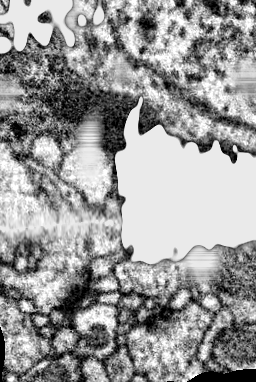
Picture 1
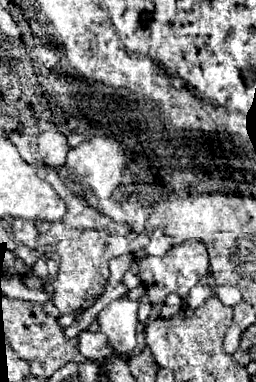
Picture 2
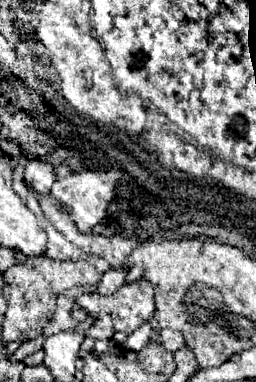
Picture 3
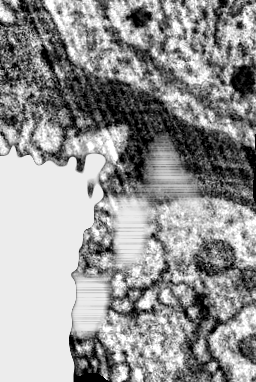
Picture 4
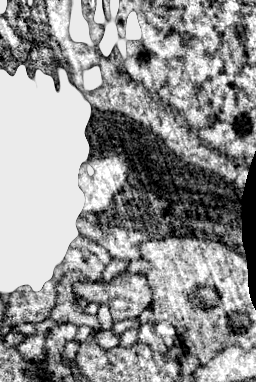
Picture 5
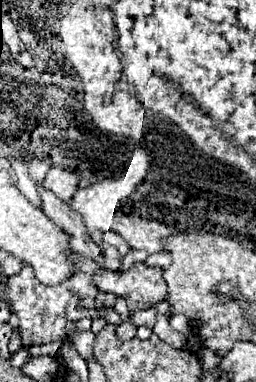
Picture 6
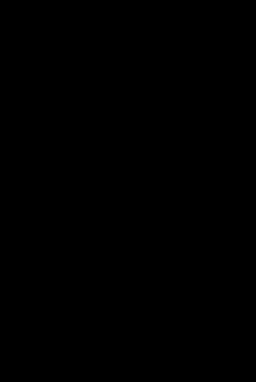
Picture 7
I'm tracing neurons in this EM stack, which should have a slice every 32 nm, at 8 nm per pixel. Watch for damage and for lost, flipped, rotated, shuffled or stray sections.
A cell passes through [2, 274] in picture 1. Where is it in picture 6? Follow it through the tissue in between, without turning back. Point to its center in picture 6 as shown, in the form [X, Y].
[41, 309]

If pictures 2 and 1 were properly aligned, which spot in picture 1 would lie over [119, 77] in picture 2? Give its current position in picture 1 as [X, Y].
[117, 80]

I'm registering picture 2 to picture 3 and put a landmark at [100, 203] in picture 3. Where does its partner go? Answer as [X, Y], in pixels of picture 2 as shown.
[117, 165]

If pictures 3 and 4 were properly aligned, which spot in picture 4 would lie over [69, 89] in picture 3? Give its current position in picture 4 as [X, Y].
[70, 52]

